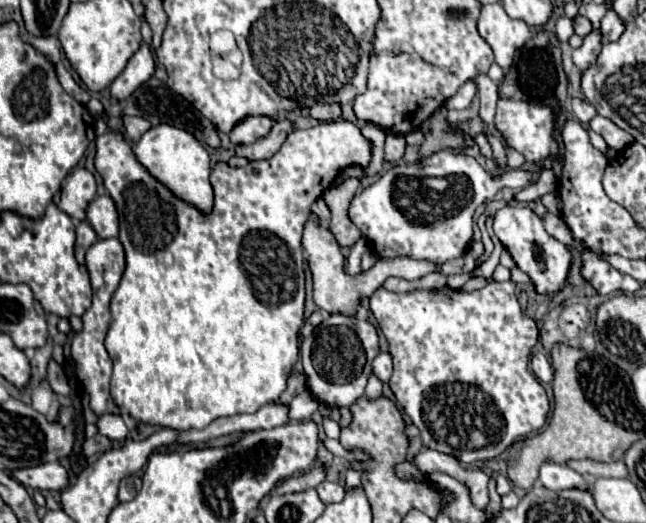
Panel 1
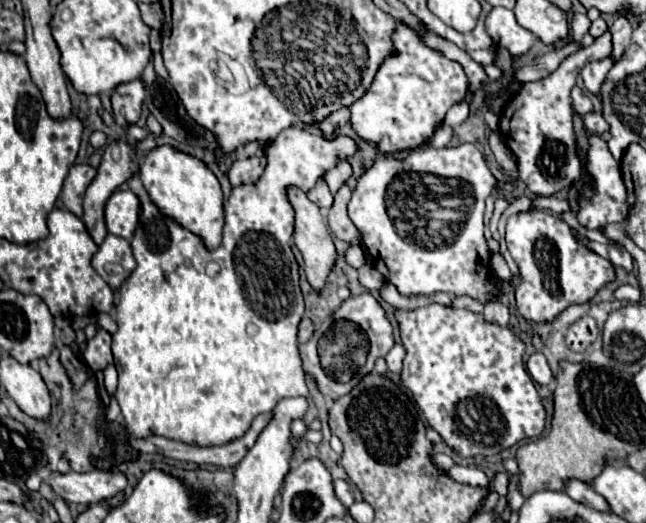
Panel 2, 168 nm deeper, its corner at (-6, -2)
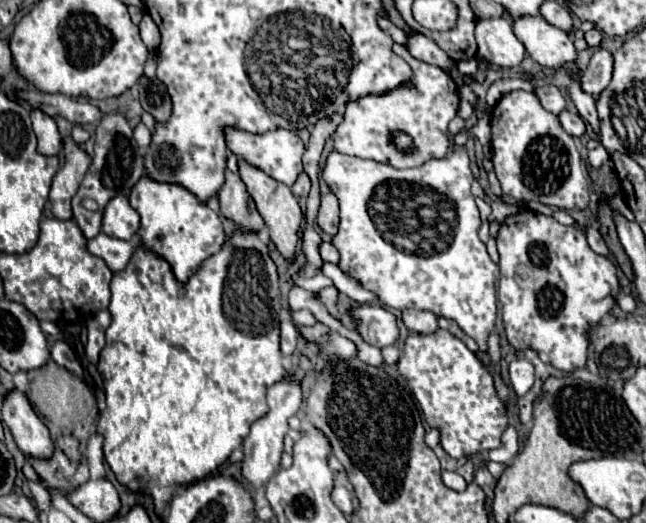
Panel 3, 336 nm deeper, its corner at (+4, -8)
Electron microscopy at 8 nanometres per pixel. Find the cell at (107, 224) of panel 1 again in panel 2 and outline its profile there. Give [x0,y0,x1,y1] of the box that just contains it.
[106,190,140,238]

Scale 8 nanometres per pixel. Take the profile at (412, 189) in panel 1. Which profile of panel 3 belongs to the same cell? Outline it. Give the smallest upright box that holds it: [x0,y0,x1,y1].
[322,150,498,352]

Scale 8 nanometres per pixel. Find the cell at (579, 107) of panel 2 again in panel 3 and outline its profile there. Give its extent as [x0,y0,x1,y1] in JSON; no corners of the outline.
[534,86,566,114]

